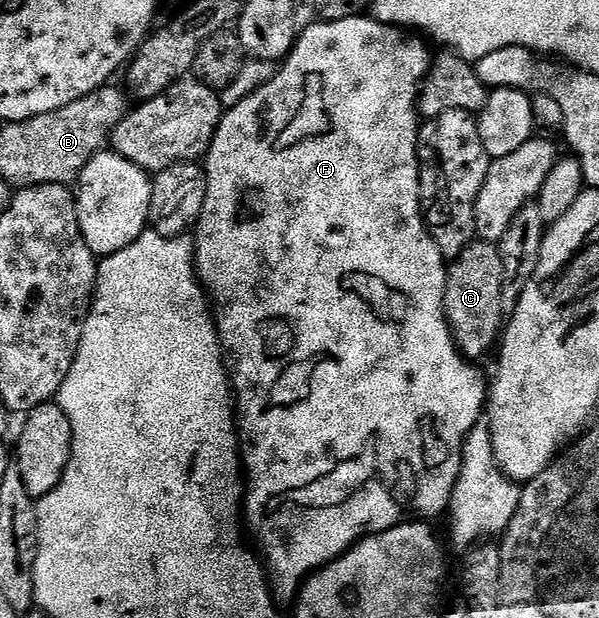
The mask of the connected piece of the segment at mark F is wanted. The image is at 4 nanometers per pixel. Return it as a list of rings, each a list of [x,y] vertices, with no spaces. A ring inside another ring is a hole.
[[[360,16],[360,17],[356,17],[356,18],[351,18],[351,19],[347,19],[347,20],[341,20],[341,21],[340,21],[340,22],[335,22],[335,23],[329,23],[329,22],[323,22],[323,21],[321,21],[321,20],[319,20],[319,21],[316,21],[316,23],[317,23],[317,24],[316,24],[316,26],[311,26],[311,27],[309,27],[309,28],[308,28],[308,30],[307,30],[307,31],[305,31],[305,32],[304,32],[304,34],[303,34],[303,31],[302,31],[302,33],[300,33],[300,34],[299,34],[299,35],[298,35],[298,37],[296,37],[296,40],[295,40],[295,46],[294,46],[294,48],[293,48],[293,49],[291,49],[291,52],[290,52],[290,55],[289,55],[289,57],[288,57],[288,58],[287,58],[287,59],[286,59],[286,61],[284,61],[284,62],[283,62],[283,63],[282,63],[282,65],[280,65],[280,66],[279,66],[279,67],[278,67],[278,70],[279,70],[279,69],[280,69],[280,70],[279,70],[279,74],[275,74],[275,75],[273,75],[273,76],[272,76],[272,78],[271,78],[271,79],[269,79],[269,80],[268,80],[268,82],[267,82],[267,83],[265,83],[265,84],[264,84],[264,86],[263,86],[263,87],[261,87],[261,88],[260,88],[260,90],[255,90],[255,91],[253,91],[253,92],[252,92],[252,94],[251,94],[251,95],[249,95],[249,96],[248,96],[248,98],[243,98],[243,99],[241,99],[241,100],[240,100],[240,102],[239,102],[239,103],[237,103],[237,104],[236,104],[236,106],[235,106],[235,107],[233,107],[233,108],[232,108],[232,110],[231,110],[231,107],[230,107],[230,109],[228,109],[228,110],[227,110],[227,111],[226,111],[226,113],[224,113],[224,116],[223,116],[223,118],[222,118],[222,120],[220,120],[220,122],[219,122],[219,127],[218,127],[218,128],[217,128],[217,132],[216,132],[216,133],[215,133],[215,139],[213,139],[213,140],[212,140],[212,142],[211,142],[211,148],[210,148],[210,150],[208,150],[208,151],[207,151],[207,156],[206,156],[206,159],[205,159],[205,177],[206,177],[206,180],[207,180],[207,191],[206,191],[206,192],[205,192],[205,204],[204,204],[204,205],[203,205],[203,211],[202,211],[202,212],[201,212],[201,216],[200,216],[200,217],[199,217],[199,221],[198,221],[198,223],[197,223],[197,229],[196,229],[196,230],[195,230],[195,231],[194,231],[194,234],[193,234],[193,241],[194,241],[194,244],[195,244],[195,261],[196,261],[196,263],[197,263],[197,277],[198,277],[198,279],[199,279],[199,281],[200,281],[200,283],[202,283],[202,285],[203,285],[203,286],[204,286],[204,287],[205,287],[205,290],[206,290],[206,293],[207,293],[207,294],[208,294],[208,295],[209,295],[209,298],[210,298],[210,301],[211,301],[211,302],[212,302],[212,303],[213,303],[213,317],[214,317],[214,319],[215,319],[215,328],[216,328],[216,330],[218,330],[218,331],[219,331],[219,345],[220,345],[220,346],[222,346],[222,348],[223,348],[223,352],[224,352],[224,355],[225,355],[225,362],[226,362],[226,365],[227,365],[227,366],[228,366],[228,367],[229,367],[229,382],[230,382],[230,385],[231,385],[231,386],[232,386],[232,387],[233,387],[233,394],[234,394],[234,397],[235,397],[235,398],[236,398],[236,399],[237,399],[237,437],[238,437],[238,439],[239,439],[239,441],[240,441],[240,443],[241,443],[241,466],[242,466],[242,469],[243,469],[243,470],[244,470],[244,471],[245,471],[245,522],[246,522],[246,525],[247,525],[247,522],[248,522],[248,524],[249,524],[249,525],[251,525],[251,530],[252,530],[252,532],[253,532],[253,533],[255,533],[255,542],[256,542],[256,544],[257,544],[257,545],[259,545],[259,550],[260,550],[260,551],[259,551],[259,550],[258,550],[258,553],[259,553],[259,554],[260,554],[260,555],[261,555],[261,562],[262,562],[262,565],[263,565],[263,566],[264,566],[264,567],[265,567],[265,574],[266,574],[266,577],[267,577],[267,578],[268,578],[268,579],[269,579],[269,586],[270,586],[270,589],[271,589],[271,590],[272,590],[272,591],[273,591],[273,594],[274,594],[274,590],[275,590],[275,594],[276,594],[276,596],[277,596],[277,597],[279,597],[279,598],[291,598],[291,599],[294,599],[294,598],[295,598],[295,597],[296,597],[296,595],[298,595],[298,593],[299,593],[299,591],[300,591],[300,589],[301,589],[301,587],[302,587],[302,585],[303,585],[303,583],[304,583],[304,581],[305,581],[305,579],[306,579],[306,578],[307,578],[307,577],[308,577],[308,576],[310,576],[310,575],[312,575],[312,574],[314,574],[314,573],[315,573],[315,571],[317,571],[317,570],[321,570],[321,569],[323,569],[323,567],[324,567],[324,566],[326,566],[326,565],[327,565],[327,563],[328,563],[328,562],[334,562],[334,561],[335,561],[335,559],[336,559],[336,558],[338,558],[338,557],[339,557],[339,555],[340,555],[340,554],[346,554],[346,553],[347,553],[347,551],[348,551],[348,550],[350,550],[350,549],[351,549],[351,547],[352,547],[352,546],[354,546],[354,545],[355,545],[355,543],[356,543],[356,542],[358,542],[358,541],[360,541],[360,540],[362,540],[362,539],[364,539],[364,538],[366,538],[366,537],[368,537],[368,536],[370,536],[370,535],[372,535],[372,534],[381,534],[381,533],[383,533],[383,531],[384,531],[384,530],[392,530],[392,528],[394,528],[394,527],[395,527],[395,526],[398,526],[398,525],[400,525],[400,523],[402,523],[402,522],[403,522],[403,521],[404,521],[404,518],[405,518],[405,516],[406,516],[406,517],[407,517],[407,518],[408,518],[408,519],[411,519],[411,520],[431,520],[431,519],[427,519],[427,518],[435,518],[435,517],[437,517],[437,516],[438,516],[438,514],[439,514],[439,513],[441,513],[441,512],[442,512],[442,510],[443,510],[443,513],[444,513],[444,511],[446,511],[446,510],[447,510],[447,509],[448,509],[448,507],[450,507],[450,505],[451,505],[451,497],[452,497],[452,496],[453,496],[453,492],[454,492],[454,491],[455,491],[455,485],[456,485],[456,484],[457,484],[457,480],[458,480],[458,479],[459,479],[459,473],[460,473],[460,472],[461,472],[461,464],[462,464],[462,463],[463,463],[463,444],[464,444],[464,441],[465,441],[465,439],[466,439],[466,437],[467,437],[467,433],[469,433],[469,432],[470,432],[470,430],[472,430],[472,428],[473,428],[473,427],[475,427],[475,425],[477,425],[477,424],[478,424],[478,422],[480,422],[480,421],[481,421],[481,419],[482,419],[482,418],[483,418],[483,417],[484,417],[484,414],[485,414],[485,407],[486,407],[486,406],[487,406],[487,405],[488,405],[488,402],[489,402],[489,382],[488,382],[488,379],[486,379],[486,380],[485,380],[485,379],[483,379],[483,378],[482,378],[482,376],[481,376],[481,375],[479,375],[479,370],[478,370],[478,368],[477,368],[477,367],[475,367],[475,366],[478,366],[478,365],[475,365],[475,364],[472,364],[472,363],[471,363],[471,362],[470,362],[470,361],[468,361],[468,359],[466,359],[466,358],[464,358],[464,357],[463,357],[463,356],[462,356],[462,355],[461,355],[461,354],[459,354],[459,352],[458,352],[458,347],[457,347],[457,346],[455,346],[455,344],[454,344],[454,339],[453,339],[453,338],[452,338],[452,336],[451,336],[451,330],[450,330],[450,326],[449,326],[449,325],[448,325],[448,323],[447,323],[447,313],[446,313],[446,312],[444,312],[444,310],[443,310],[443,289],[444,289],[444,288],[445,288],[445,284],[446,284],[446,283],[447,283],[447,275],[446,275],[446,273],[445,273],[445,259],[444,259],[444,257],[443,257],[443,253],[442,253],[442,252],[440,252],[440,251],[439,251],[439,249],[438,249],[438,248],[437,248],[437,244],[436,244],[436,243],[435,243],[435,241],[433,241],[433,239],[432,239],[432,238],[431,238],[431,236],[430,236],[430,234],[428,234],[428,233],[427,233],[427,231],[426,231],[426,229],[425,229],[425,227],[424,227],[424,225],[423,225],[423,211],[422,211],[422,210],[420,210],[420,208],[419,208],[419,156],[418,156],[418,153],[417,153],[417,151],[418,151],[418,149],[419,149],[419,127],[420,127],[420,125],[421,125],[421,122],[420,122],[420,119],[419,119],[419,118],[418,118],[418,117],[417,117],[417,87],[418,87],[418,86],[419,86],[419,85],[420,85],[420,83],[422,83],[422,81],[423,81],[423,79],[424,79],[424,78],[426,78],[426,77],[427,77],[427,72],[428,72],[428,70],[430,70],[430,69],[431,69],[431,64],[432,64],[432,61],[433,61],[433,58],[432,58],[432,55],[430,55],[430,56],[429,56],[429,55],[427,55],[427,50],[426,50],[426,48],[425,48],[425,47],[423,47],[423,46],[422,46],[422,44],[421,44],[421,43],[419,43],[419,42],[410,42],[410,40],[409,40],[409,39],[407,39],[407,38],[402,38],[402,36],[401,36],[401,35],[399,35],[399,33],[400,33],[400,31],[399,31],[399,30],[398,30],[398,29],[395,29],[395,28],[392,28],[392,27],[389,27],[389,26],[385,26],[385,25],[383,25],[383,23],[381,23],[381,22],[377,22],[377,21],[375,21],[375,19],[374,19],[374,18],[372,18],[372,17],[370,17],[370,16]]]

